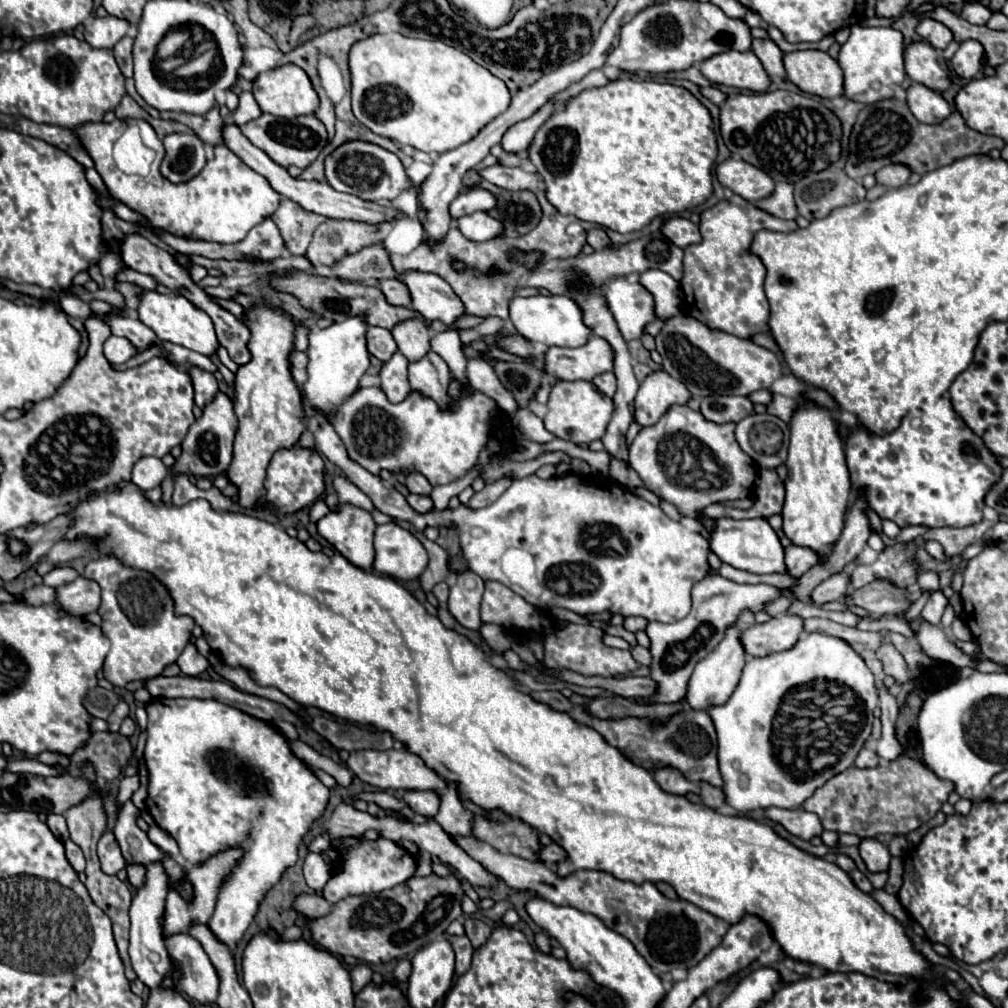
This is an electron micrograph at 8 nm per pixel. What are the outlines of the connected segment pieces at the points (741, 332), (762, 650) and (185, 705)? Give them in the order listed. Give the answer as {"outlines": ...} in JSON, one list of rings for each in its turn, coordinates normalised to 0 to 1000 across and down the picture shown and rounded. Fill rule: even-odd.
{"outlines":[[[[727,194],[699,208],[693,228],[697,240],[682,244],[678,256],[678,312],[697,319],[701,325],[717,327],[731,335],[745,335],[753,329],[763,331],[763,302],[757,290],[761,268],[755,256],[745,252],[745,240],[753,228],[787,230],[791,228],[791,220],[769,216],[735,194]]],[[[775,609],[759,619],[747,619],[737,625],[735,637],[743,651],[761,651],[783,645],[791,639],[797,627],[797,613],[789,609]]],[[[152,692],[146,700],[146,736],[144,758],[148,766],[144,802],[152,810],[154,817],[166,823],[184,851],[184,859],[197,859],[205,851],[237,841],[241,851],[223,869],[211,909],[205,919],[233,940],[241,931],[251,909],[257,903],[263,887],[279,873],[281,865],[295,855],[295,843],[314,812],[320,810],[326,796],[326,782],[309,766],[309,762],[297,754],[287,740],[287,734],[267,716],[247,710],[231,700],[215,694],[199,692]]]]}

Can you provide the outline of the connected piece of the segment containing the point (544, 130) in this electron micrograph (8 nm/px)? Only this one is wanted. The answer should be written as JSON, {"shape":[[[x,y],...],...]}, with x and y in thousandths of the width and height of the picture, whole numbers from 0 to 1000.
{"shape":[[[624,77],[608,79],[606,83],[602,83],[598,87],[578,89],[576,93],[566,97],[563,101],[561,109],[551,111],[535,127],[535,131],[531,133],[531,137],[525,145],[525,159],[533,165],[533,171],[539,175],[539,179],[543,183],[543,198],[547,198],[547,202],[557,212],[566,212],[566,214],[572,214],[574,218],[590,220],[590,222],[596,222],[596,224],[612,228],[612,230],[632,230],[652,214],[678,210],[678,208],[684,208],[684,206],[689,206],[689,204],[697,202],[707,190],[705,169],[707,169],[709,157],[711,157],[711,137],[709,137],[709,129],[707,129],[707,117],[705,117],[703,109],[684,89],[680,89],[676,85],[668,85],[668,83],[654,83],[654,81],[642,81],[642,79],[624,79]]]}

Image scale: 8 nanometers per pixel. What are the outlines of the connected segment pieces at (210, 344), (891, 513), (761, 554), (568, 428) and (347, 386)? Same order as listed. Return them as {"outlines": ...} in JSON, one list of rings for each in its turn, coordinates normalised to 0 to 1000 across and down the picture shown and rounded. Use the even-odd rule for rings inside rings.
{"outlines":[[[[144,288],[138,302],[138,317],[148,323],[162,339],[172,339],[203,353],[211,353],[217,345],[209,315],[203,310],[197,310],[197,306],[193,306],[182,294],[162,294],[154,288]]],[[[936,393],[928,401],[902,409],[894,423],[878,433],[870,433],[856,423],[848,423],[838,438],[840,462],[844,468],[844,484],[854,488],[860,500],[880,516],[886,516],[892,524],[902,520],[916,520],[922,524],[932,522],[963,522],[975,516],[977,492],[983,482],[993,474],[991,454],[977,442],[977,438],[955,419],[945,407],[943,395]]],[[[713,514],[709,520],[709,528],[705,530],[705,546],[715,554],[715,558],[721,558],[733,565],[749,569],[767,569],[767,567],[781,569],[779,544],[775,542],[769,526],[763,522],[759,514],[747,514],[747,516]]],[[[553,379],[547,387],[545,399],[543,399],[543,413],[541,413],[541,425],[559,435],[566,437],[570,440],[584,440],[588,437],[594,437],[600,431],[600,425],[608,411],[608,397],[594,391],[588,379]]],[[[356,312],[340,319],[332,319],[322,327],[311,325],[307,329],[307,345],[305,345],[307,377],[301,383],[305,401],[313,401],[316,409],[324,409],[324,413],[330,413],[326,403],[340,401],[340,397],[344,397],[354,387],[358,373],[366,365],[366,353],[368,353],[362,335],[364,325],[366,321],[362,312]]]]}

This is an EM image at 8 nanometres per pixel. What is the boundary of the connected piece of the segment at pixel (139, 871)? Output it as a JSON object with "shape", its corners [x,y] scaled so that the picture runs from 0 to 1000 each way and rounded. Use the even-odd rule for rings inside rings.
{"shape":[[[126,857],[126,873],[132,881],[142,881],[144,879],[144,859],[142,857]]]}

